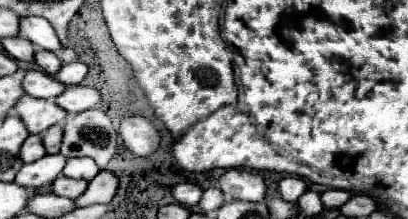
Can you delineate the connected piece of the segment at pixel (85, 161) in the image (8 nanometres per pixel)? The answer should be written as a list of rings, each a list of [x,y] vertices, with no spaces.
[[[70,158],[62,170],[62,176],[66,178],[82,178],[82,180],[92,180],[100,168],[92,158]]]

